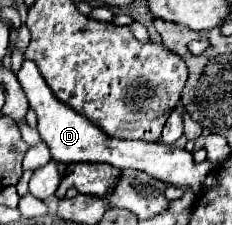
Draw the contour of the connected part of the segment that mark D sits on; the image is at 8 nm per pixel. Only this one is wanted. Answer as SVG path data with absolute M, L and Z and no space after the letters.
M32 60L22 62L20 70L16 72L16 78L18 78L18 82L28 98L30 108L38 116L36 128L40 132L40 138L50 148L52 160L64 162L64 164L70 164L70 162L106 162L106 164L112 164L116 168L136 168L136 170L144 170L152 178L158 178L166 184L190 186L196 194L198 194L198 190L202 190L202 186L210 186L210 182L214 182L214 164L210 164L210 162L194 164L192 154L182 150L182 148L162 146L160 142L150 144L150 142L138 142L138 140L118 140L118 138L110 138L108 134L98 130L98 126L94 126L88 118L84 118L76 110L72 110L70 106L62 104L52 94L52 90L44 82L40 70L36 68L36 64Z

